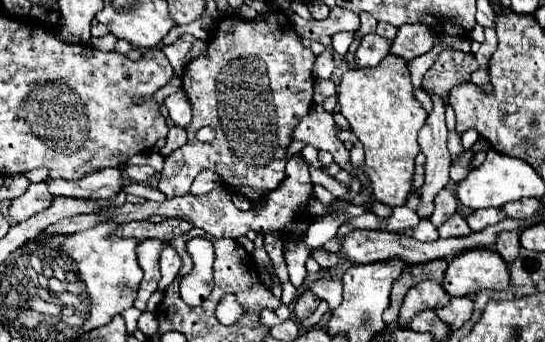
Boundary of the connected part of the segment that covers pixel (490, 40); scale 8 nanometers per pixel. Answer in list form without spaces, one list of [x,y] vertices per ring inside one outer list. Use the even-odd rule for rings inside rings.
[[[485,28],[485,42],[481,44],[479,52],[475,54],[477,62],[481,68],[487,68],[489,66],[489,58],[493,54],[493,50],[497,48],[497,36],[495,36],[495,30],[493,28]]]

